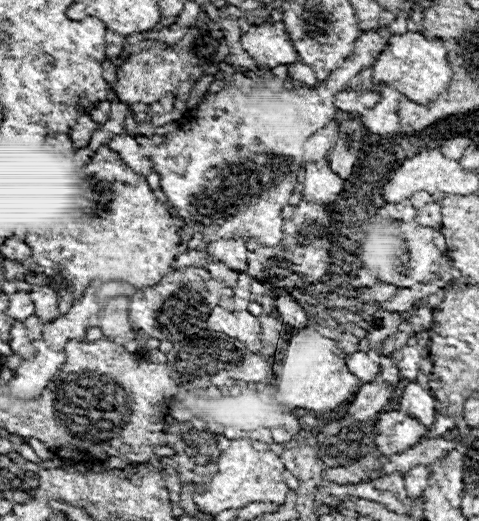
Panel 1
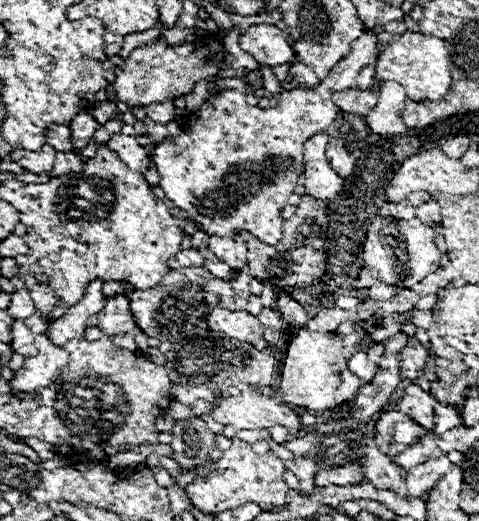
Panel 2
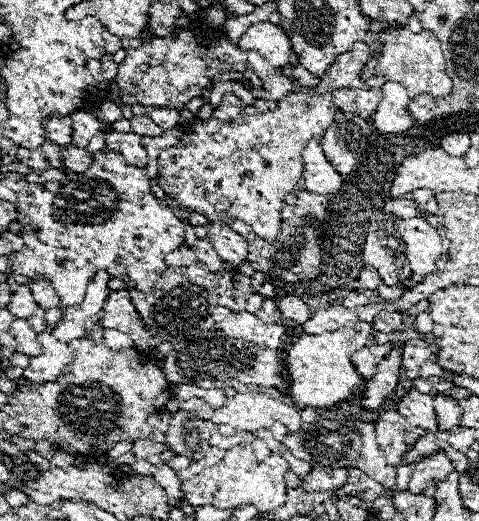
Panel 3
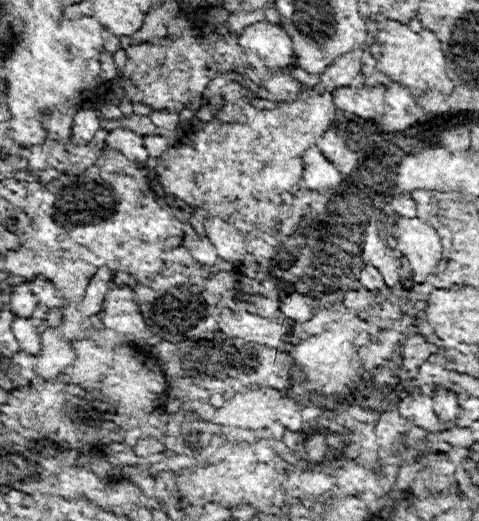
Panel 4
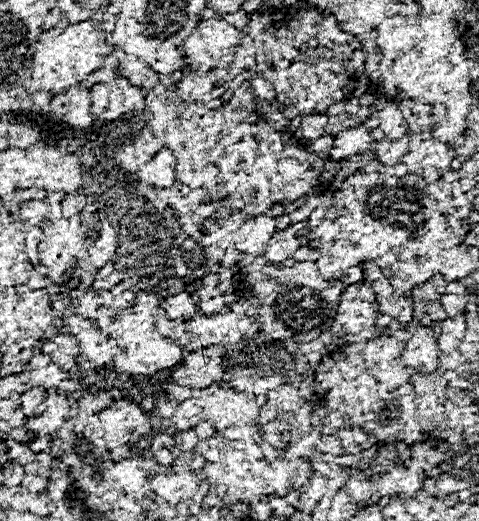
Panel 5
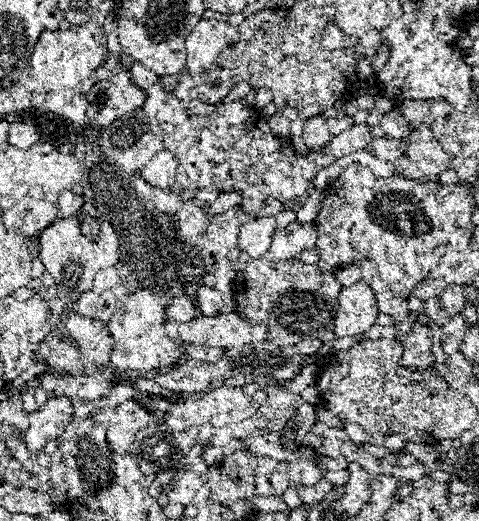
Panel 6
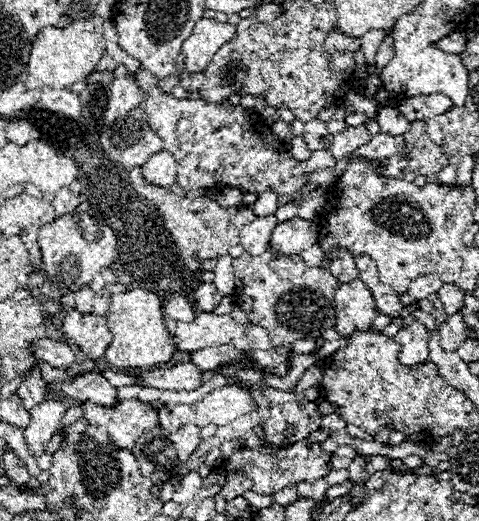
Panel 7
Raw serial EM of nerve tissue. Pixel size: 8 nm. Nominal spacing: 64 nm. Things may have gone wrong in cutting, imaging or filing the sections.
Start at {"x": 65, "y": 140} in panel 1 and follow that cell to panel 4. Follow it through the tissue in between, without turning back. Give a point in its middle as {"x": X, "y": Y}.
{"x": 58, "y": 121}

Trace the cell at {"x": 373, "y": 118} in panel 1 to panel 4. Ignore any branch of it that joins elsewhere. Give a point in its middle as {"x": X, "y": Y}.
{"x": 401, "y": 113}

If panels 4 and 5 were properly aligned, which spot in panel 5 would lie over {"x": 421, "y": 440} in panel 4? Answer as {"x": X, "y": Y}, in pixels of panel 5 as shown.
{"x": 57, "y": 440}

